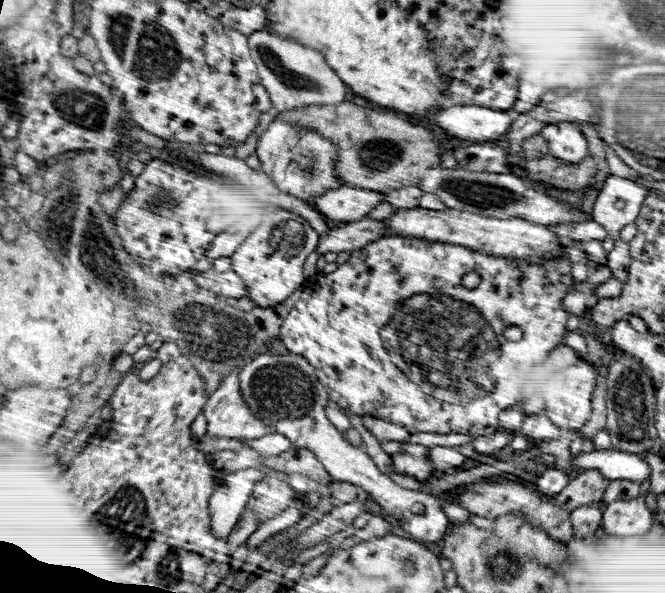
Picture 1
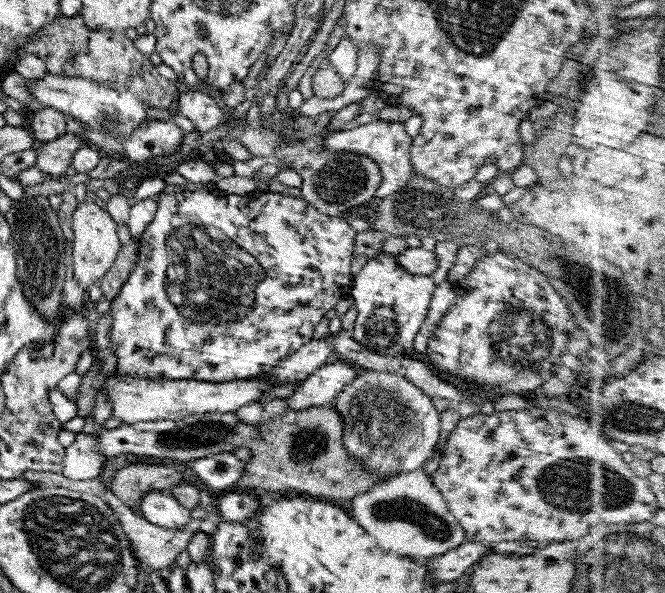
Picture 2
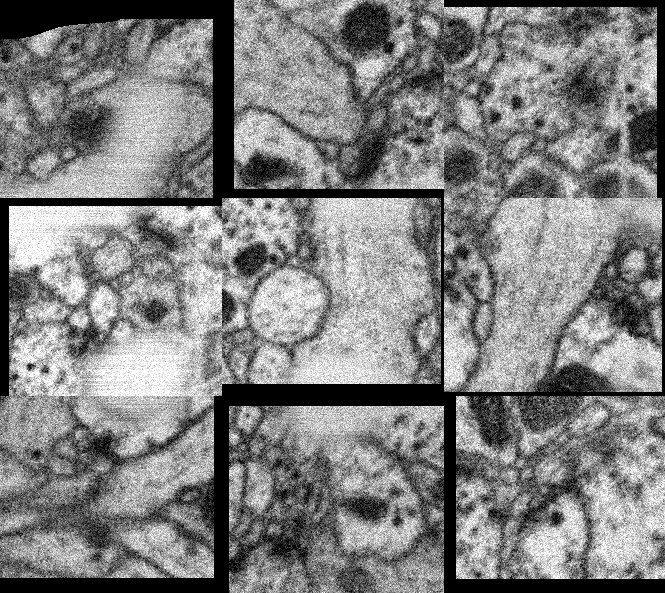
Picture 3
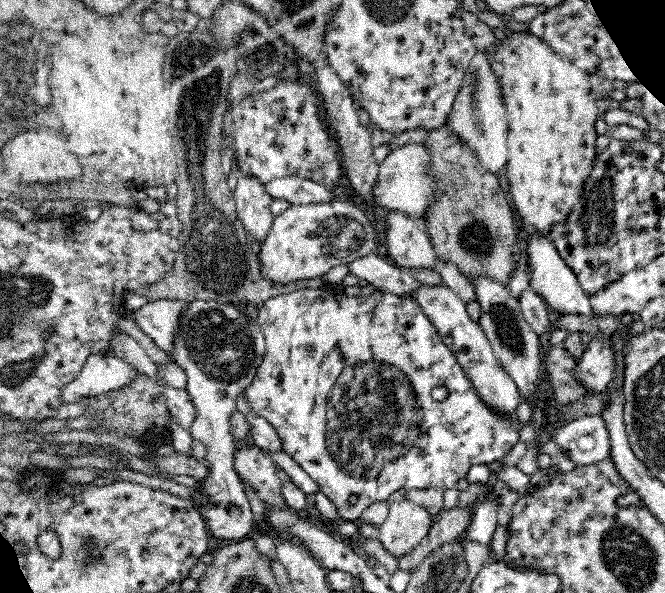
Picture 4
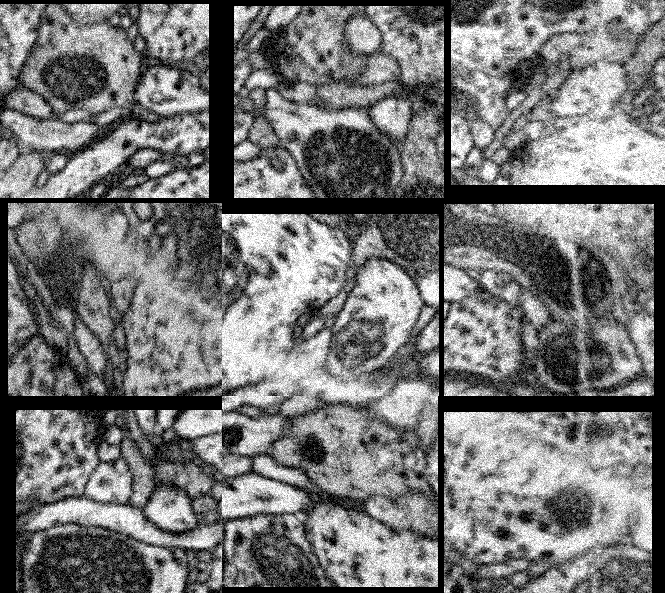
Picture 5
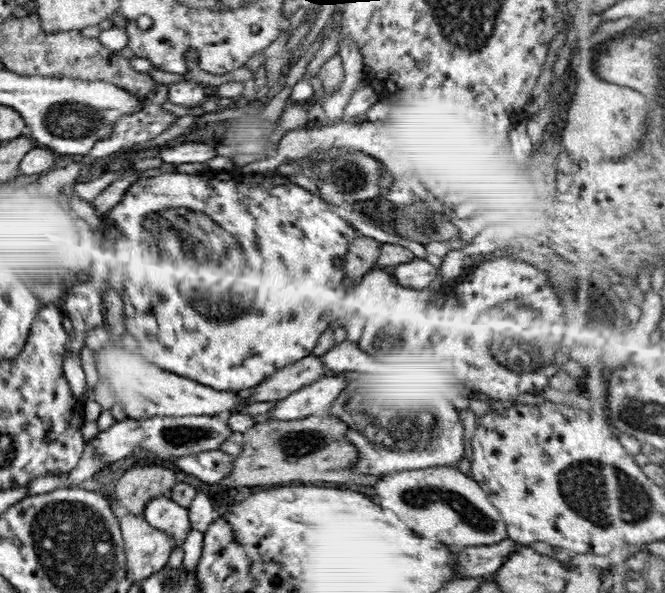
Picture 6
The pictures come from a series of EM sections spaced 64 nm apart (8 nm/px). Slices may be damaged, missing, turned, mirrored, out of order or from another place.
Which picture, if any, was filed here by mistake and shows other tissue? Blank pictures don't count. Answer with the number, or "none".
3

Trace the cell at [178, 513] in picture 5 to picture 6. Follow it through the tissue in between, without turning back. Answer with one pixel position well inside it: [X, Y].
[162, 513]

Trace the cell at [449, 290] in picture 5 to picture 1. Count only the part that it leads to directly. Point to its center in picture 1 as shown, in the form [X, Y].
[226, 284]

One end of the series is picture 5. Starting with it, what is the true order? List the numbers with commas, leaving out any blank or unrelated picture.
5, 4, 1, 2, 6

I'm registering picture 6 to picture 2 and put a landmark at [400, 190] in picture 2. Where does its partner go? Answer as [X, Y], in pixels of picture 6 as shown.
[407, 198]

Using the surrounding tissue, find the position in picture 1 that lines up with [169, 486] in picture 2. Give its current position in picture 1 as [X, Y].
[548, 157]

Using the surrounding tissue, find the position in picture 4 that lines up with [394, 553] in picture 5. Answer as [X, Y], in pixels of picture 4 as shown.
[524, 117]

